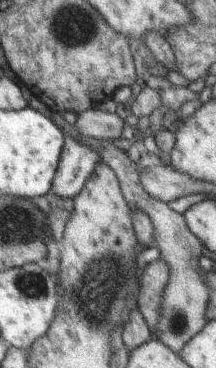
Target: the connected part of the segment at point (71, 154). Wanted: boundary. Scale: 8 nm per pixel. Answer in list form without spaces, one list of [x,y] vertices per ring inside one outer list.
[[[64,132],[64,146],[59,159],[51,190],[57,197],[74,199],[83,187],[87,178],[93,174],[95,166],[101,163],[99,152],[79,144]]]

